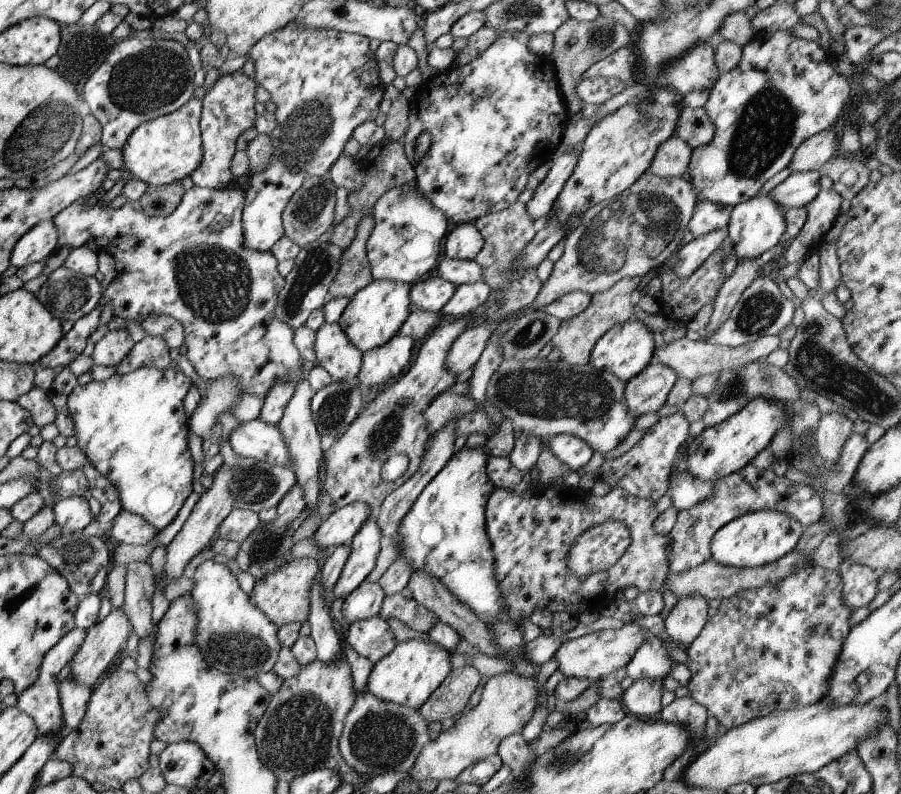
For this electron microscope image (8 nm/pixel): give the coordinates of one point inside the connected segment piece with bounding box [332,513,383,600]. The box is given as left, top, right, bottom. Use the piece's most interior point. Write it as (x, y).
(364, 546)

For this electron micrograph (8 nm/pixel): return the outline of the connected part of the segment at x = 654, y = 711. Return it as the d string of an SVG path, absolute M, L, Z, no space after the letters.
M636 680L622 692L619 701L630 715L643 719L658 717L661 681Z

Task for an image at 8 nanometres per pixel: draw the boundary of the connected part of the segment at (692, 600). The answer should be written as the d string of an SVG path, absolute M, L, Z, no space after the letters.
M700 594L679 597L664 619L666 633L687 648L707 622L707 600Z

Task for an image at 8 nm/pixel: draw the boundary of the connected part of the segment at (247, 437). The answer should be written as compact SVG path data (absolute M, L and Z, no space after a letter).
M258 418L239 423L227 440L237 456L288 467L286 446L275 424L263 423Z

